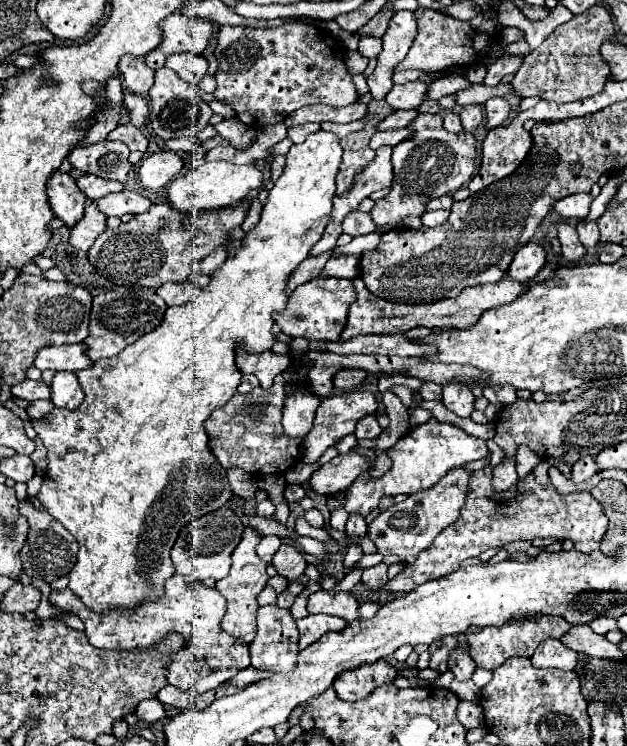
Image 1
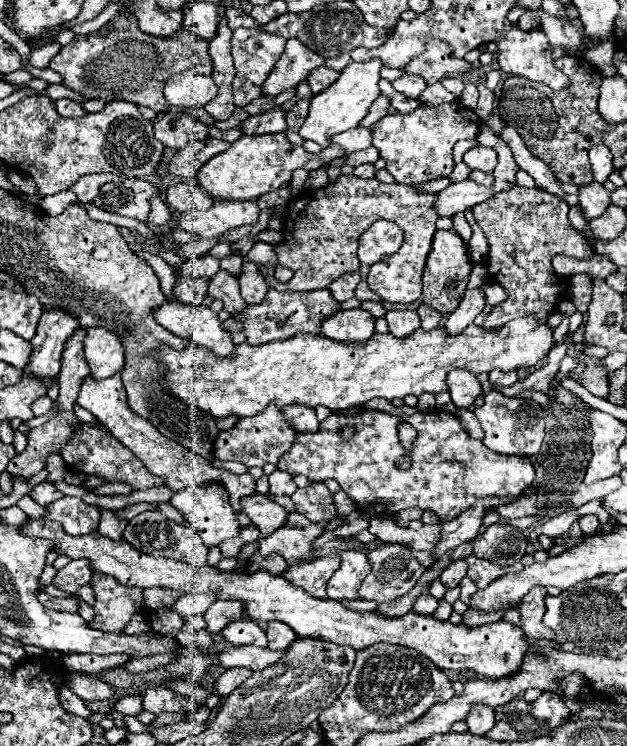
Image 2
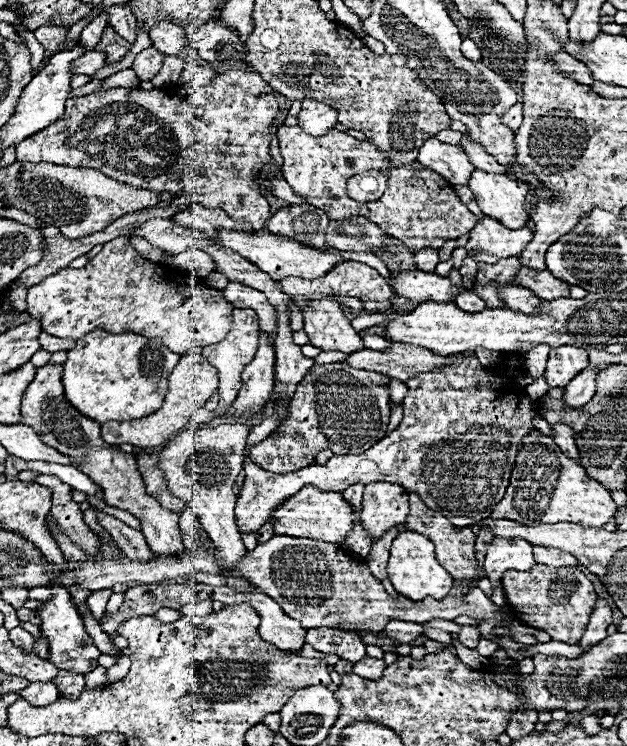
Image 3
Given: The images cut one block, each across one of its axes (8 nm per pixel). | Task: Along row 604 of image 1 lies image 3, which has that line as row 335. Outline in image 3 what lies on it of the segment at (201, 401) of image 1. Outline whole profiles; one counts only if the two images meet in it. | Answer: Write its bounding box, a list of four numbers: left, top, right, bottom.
[62,330,180,424]

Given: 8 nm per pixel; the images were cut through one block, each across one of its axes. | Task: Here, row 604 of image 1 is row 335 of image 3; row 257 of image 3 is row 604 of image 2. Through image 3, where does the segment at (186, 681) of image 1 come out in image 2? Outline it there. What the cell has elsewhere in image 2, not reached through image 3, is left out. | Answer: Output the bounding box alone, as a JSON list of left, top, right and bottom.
[90,574,144,632]

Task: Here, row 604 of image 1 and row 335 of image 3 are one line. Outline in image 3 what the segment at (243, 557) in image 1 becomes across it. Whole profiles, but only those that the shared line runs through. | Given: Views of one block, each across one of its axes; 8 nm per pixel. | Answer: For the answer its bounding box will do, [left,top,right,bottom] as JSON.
[202,308,258,410]

